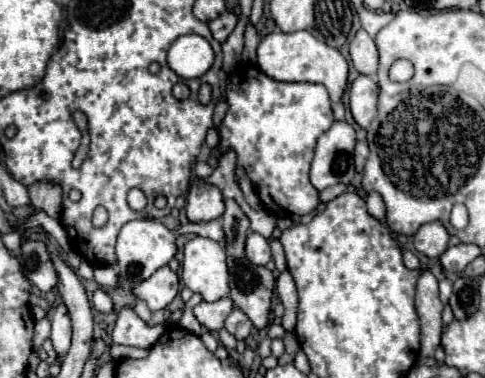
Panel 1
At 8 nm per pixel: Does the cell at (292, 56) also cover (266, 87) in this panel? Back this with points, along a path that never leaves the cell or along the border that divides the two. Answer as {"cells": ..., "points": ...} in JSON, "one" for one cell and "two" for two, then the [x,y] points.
{"cells":"two","points":[[256,66],[266,76],[278,82],[323,84],[329,92],[332,104]]}

